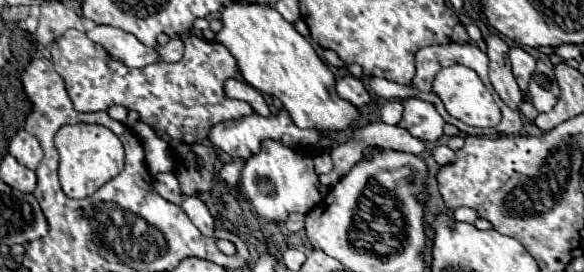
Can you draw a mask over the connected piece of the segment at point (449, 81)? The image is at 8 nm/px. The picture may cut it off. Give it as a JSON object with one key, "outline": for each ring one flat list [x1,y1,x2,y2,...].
{"outline":[[451,65,441,69,435,75,433,81,433,93,439,95,439,99,443,101,445,109,449,115,457,117,459,121,467,123,467,125,475,125,475,127,495,127,501,121,501,111,495,105,491,93,485,89,485,85,481,83,479,75,475,71,471,71,469,67,463,65]]}

